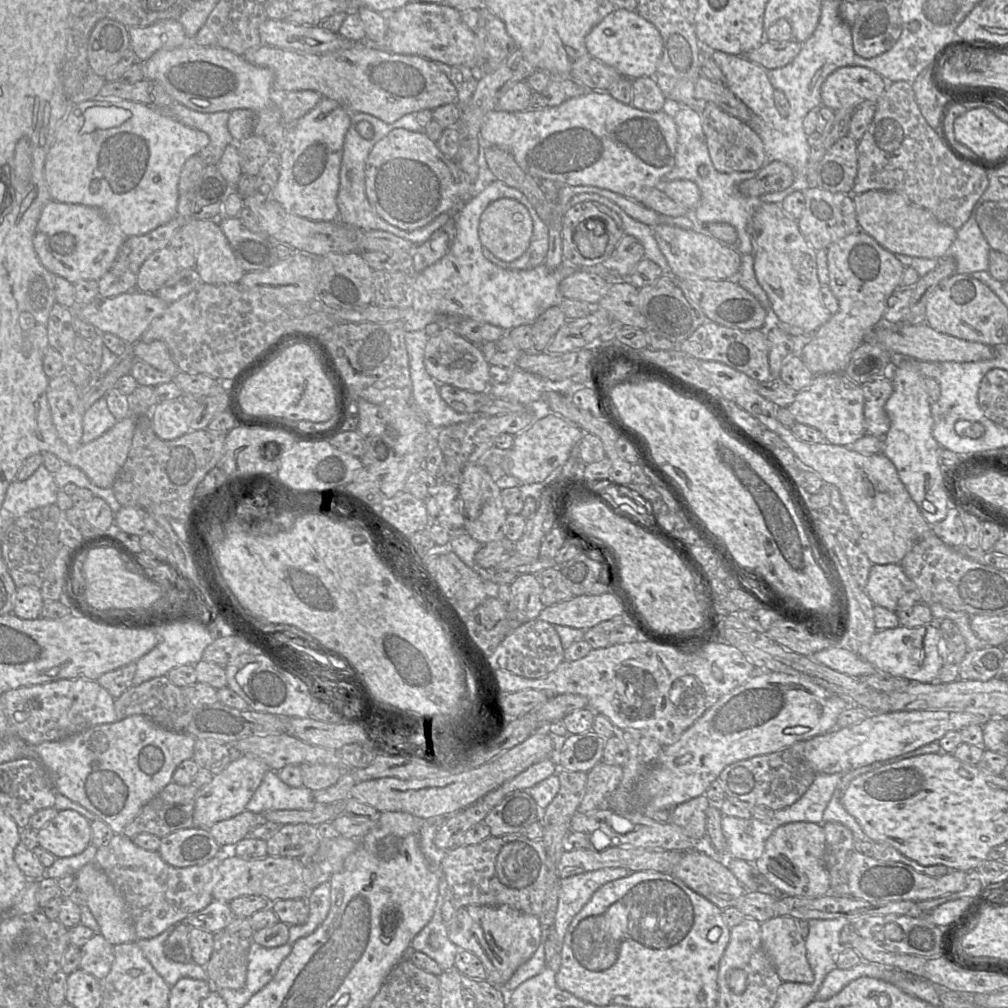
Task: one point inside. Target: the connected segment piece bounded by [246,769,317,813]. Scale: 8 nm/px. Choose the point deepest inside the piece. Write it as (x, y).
(273, 794)

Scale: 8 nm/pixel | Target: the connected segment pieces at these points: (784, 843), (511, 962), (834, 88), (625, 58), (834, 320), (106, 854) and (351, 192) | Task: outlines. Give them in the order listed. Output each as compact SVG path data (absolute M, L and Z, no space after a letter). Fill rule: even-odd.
M791 822L779 826L766 840L764 851L754 866L757 874L775 886L782 896L816 898L830 893L830 874L826 863L826 839L822 824Z
M508 905L465 906L446 924L450 941L460 950L467 950L478 956L487 972L486 980L502 989L514 972L536 952L542 937L542 926L537 916Z
M845 66L832 72L821 87L822 106L834 111L855 110L866 101L877 102L885 92L885 80L861 66Z
M617 8L604 16L586 35L585 45L590 55L629 79L654 77L663 51L663 40L657 28L637 11L624 8Z
M860 228L829 245L826 252L829 273L828 286L838 301L839 309L810 336L800 351L800 358L814 376L844 373L852 352L864 341L867 333L880 324L887 300L899 287L905 268L895 254L883 248L873 237Z
M123 834L97 848L95 862L124 898L138 939L150 939L184 922L188 915L212 901L223 854L202 865L177 868L166 863L158 851L144 850Z
M356 112L351 114L351 125L345 135L340 168L340 183L337 194L337 205L339 208L338 221L351 228L356 228L356 230L382 230L390 232L398 237L412 242L414 245L420 245L425 243L435 231L443 227L452 217L452 213L443 213L434 219L430 224L422 228L418 228L413 231L406 231L389 224L378 216L373 207L370 205L365 192L365 167L368 156L378 141L387 136L393 129L397 128L404 128L414 132L425 131L425 128L419 124L415 114L413 113L404 115L394 123L386 123L381 119L367 113ZM363 120L370 122L374 128L374 135L370 139L363 138L356 130L357 123Z

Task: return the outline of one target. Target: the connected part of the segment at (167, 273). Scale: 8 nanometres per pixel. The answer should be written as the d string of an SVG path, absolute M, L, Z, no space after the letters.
M171 247L157 250L142 264L136 289L143 293L155 294L178 270L176 256Z

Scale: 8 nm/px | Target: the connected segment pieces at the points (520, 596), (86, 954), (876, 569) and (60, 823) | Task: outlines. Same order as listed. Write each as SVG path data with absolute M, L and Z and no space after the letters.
M523 573L510 584L512 599L517 608L518 623L538 618L544 608L541 603L541 586L536 574Z
M95 933L80 947L81 960L79 968L99 981L109 973L114 961L113 945L100 933Z
M873 564L865 592L874 605L892 612L909 608L920 600L916 584L906 575L900 564Z
M61 810L46 825L37 830L37 838L38 846L56 858L74 856L83 852L91 843L91 822L74 810Z

